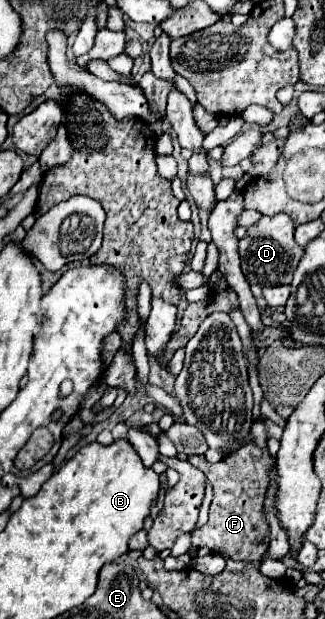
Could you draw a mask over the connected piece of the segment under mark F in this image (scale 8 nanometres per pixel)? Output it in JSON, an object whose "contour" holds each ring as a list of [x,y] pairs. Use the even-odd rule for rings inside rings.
{"contour":[[[245,443],[241,449],[237,449],[235,453],[231,453],[229,457],[225,457],[223,461],[219,461],[215,465],[209,465],[205,461],[205,457],[199,457],[199,455],[189,457],[189,461],[197,469],[201,469],[207,475],[209,483],[213,485],[213,501],[211,501],[211,509],[209,509],[209,521],[205,527],[195,529],[191,536],[190,533],[185,533],[178,537],[170,555],[177,557],[187,553],[192,546],[191,539],[193,539],[195,547],[207,547],[213,553],[221,553],[225,559],[245,559],[245,561],[257,563],[267,551],[267,523],[263,519],[263,495],[267,489],[267,467],[271,467],[273,457],[269,455],[269,451],[261,451],[253,443]]]}

